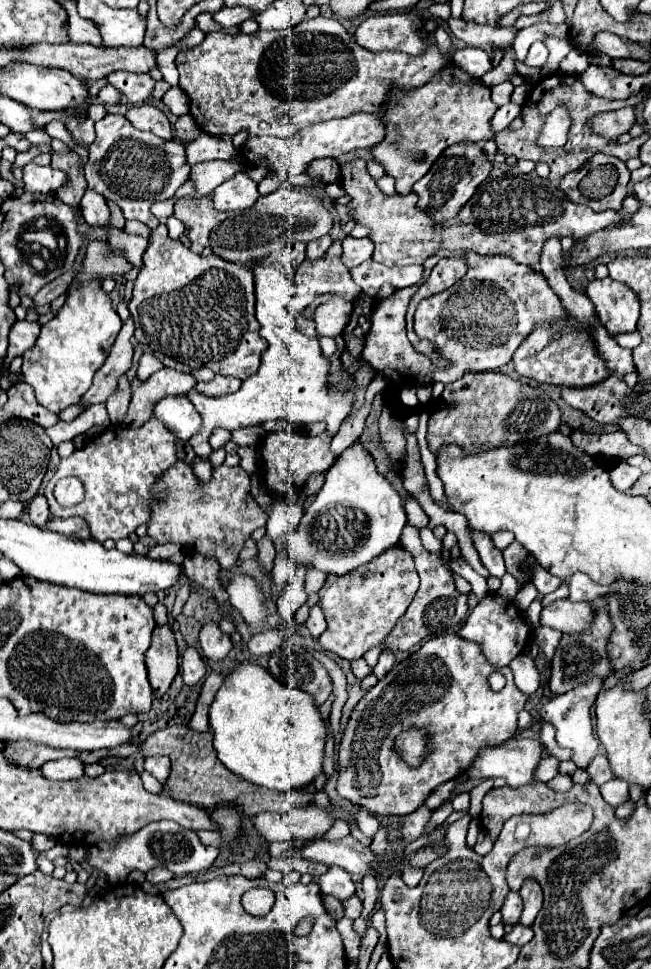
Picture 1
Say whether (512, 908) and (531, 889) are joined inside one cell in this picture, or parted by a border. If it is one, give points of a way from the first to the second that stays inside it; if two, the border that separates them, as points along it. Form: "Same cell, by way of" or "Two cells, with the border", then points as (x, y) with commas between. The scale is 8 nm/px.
Two cells, with the border (518, 892), (518, 895), (522, 898), (523, 901), (523, 911), (520, 917), (519, 924)

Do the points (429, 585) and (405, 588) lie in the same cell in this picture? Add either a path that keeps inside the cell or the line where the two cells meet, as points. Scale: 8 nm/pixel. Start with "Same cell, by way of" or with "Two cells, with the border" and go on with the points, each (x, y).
Two cells, with the border (386, 639), (390, 631), (396, 626), (398, 619), (408, 610), (419, 587), (419, 575), (415, 568), (413, 557), (407, 549), (402, 547)

